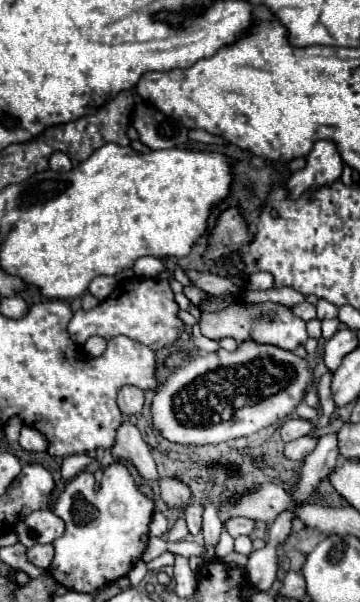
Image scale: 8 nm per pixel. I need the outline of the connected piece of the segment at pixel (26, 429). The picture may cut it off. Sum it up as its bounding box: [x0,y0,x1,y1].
[19,425,49,451]

